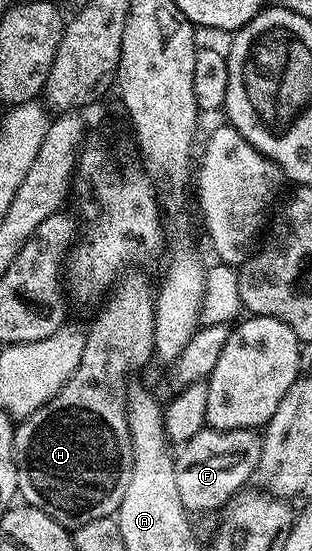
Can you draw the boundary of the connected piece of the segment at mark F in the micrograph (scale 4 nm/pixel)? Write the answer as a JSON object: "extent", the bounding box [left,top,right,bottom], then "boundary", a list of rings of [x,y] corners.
{"extent":[174,426,261,514],"boundary":[[[207,426],[200,434],[187,440],[177,449],[174,462],[176,486],[186,511],[197,514],[229,505],[249,485],[246,483],[255,479],[261,449],[261,435],[252,428],[217,432]]]}

